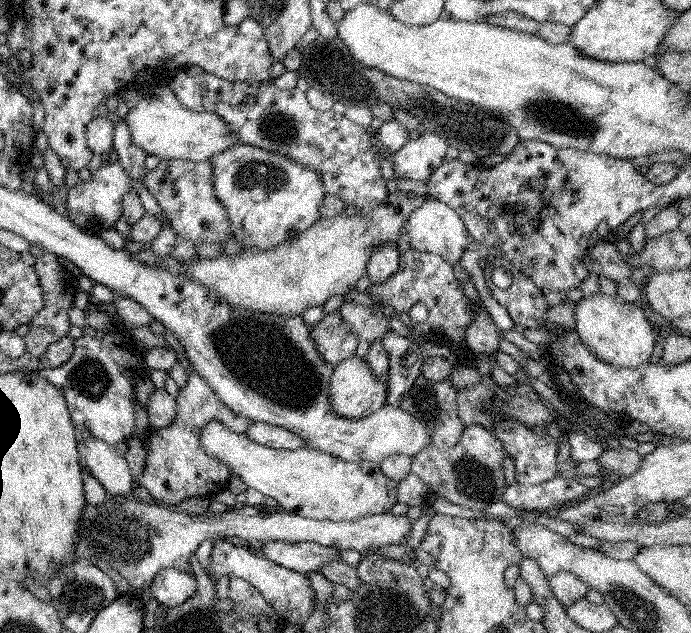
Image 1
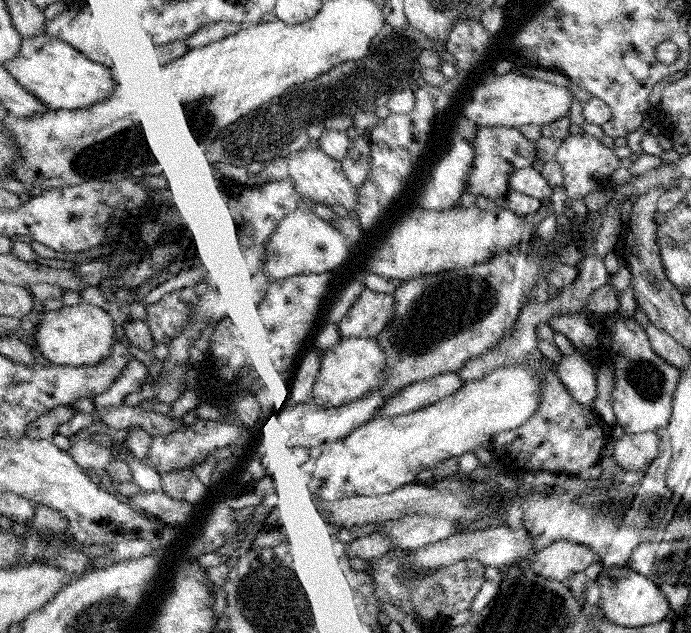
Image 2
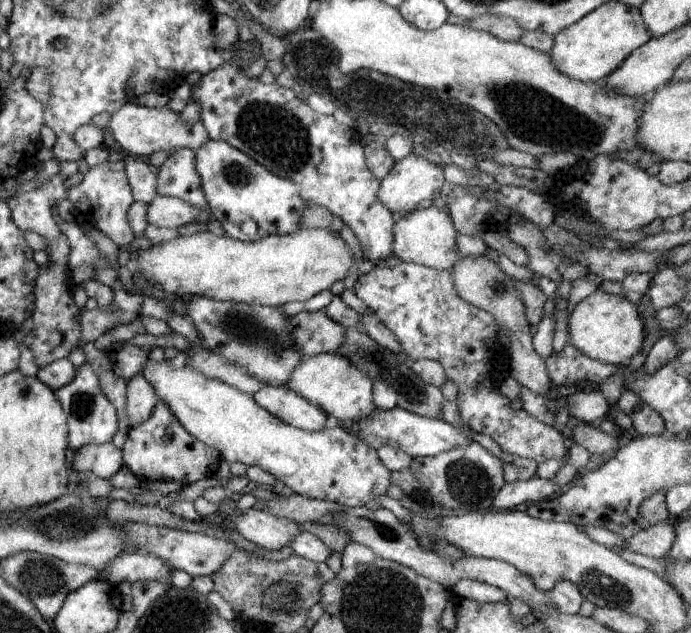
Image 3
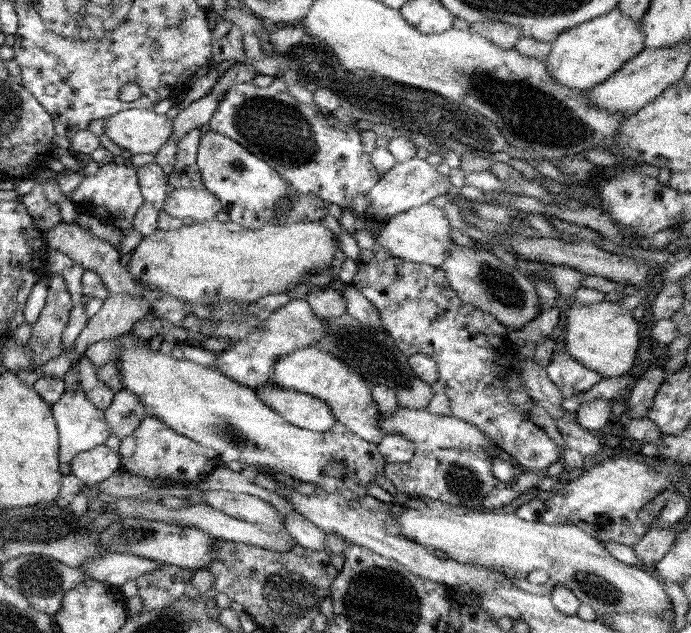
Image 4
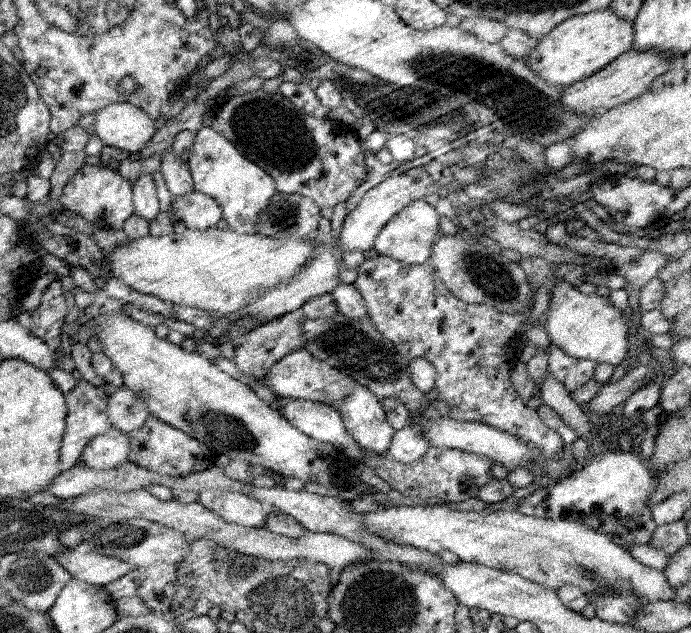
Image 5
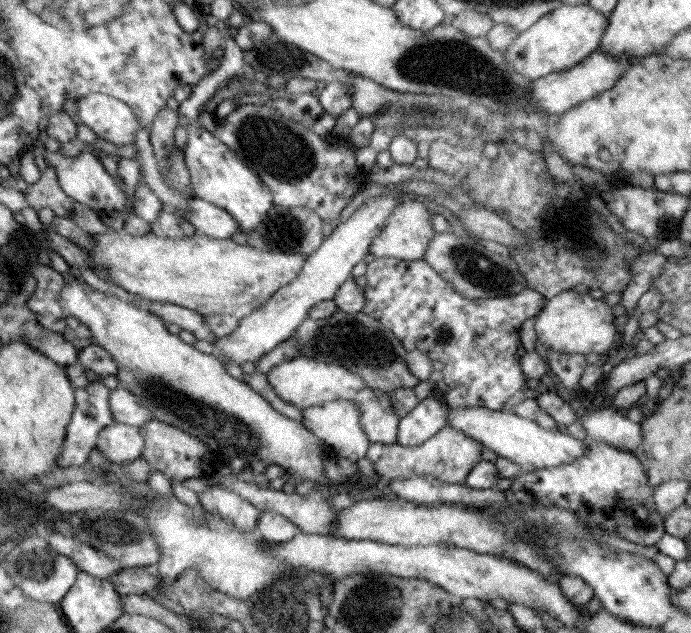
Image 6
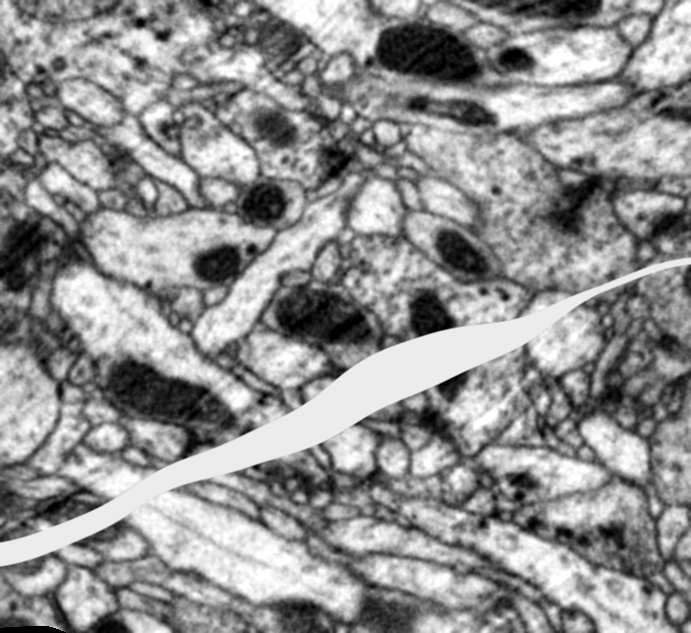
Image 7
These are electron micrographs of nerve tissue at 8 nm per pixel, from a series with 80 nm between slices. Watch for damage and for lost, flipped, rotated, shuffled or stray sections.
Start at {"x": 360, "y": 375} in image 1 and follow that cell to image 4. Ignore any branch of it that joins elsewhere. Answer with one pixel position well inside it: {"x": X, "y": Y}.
{"x": 313, "y": 370}

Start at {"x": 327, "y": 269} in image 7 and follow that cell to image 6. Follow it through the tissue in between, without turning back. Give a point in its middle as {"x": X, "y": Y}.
{"x": 350, "y": 298}

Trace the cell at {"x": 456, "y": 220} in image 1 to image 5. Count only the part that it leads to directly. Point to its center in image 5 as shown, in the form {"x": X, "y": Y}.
{"x": 410, "y": 236}

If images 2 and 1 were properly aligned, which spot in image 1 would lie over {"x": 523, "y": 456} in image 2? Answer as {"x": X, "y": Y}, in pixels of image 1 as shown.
{"x": 203, "y": 487}

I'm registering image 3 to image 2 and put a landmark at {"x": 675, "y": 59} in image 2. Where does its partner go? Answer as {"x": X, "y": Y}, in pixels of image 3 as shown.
{"x": 20, "y": 74}

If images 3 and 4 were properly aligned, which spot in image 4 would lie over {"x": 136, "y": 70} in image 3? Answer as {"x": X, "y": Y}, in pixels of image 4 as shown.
{"x": 137, "y": 77}

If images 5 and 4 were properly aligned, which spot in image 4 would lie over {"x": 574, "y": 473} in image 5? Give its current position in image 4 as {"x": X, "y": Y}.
{"x": 569, "y": 479}

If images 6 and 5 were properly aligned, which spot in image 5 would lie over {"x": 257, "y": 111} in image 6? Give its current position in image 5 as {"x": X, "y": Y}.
{"x": 258, "y": 99}

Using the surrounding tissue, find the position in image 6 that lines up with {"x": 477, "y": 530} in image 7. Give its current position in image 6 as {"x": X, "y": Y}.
{"x": 467, "y": 503}

